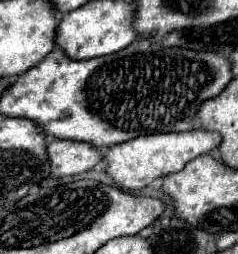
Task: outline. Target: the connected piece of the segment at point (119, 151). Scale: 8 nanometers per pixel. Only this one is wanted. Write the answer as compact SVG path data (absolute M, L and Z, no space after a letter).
M192 129L184 133L160 133L160 135L144 135L136 137L132 141L126 141L122 145L114 145L106 151L108 169L106 173L124 189L138 191L146 185L150 185L158 177L166 177L168 173L176 173L184 169L188 161L192 161L198 155L210 153L220 145L220 133L204 131L204 129Z

